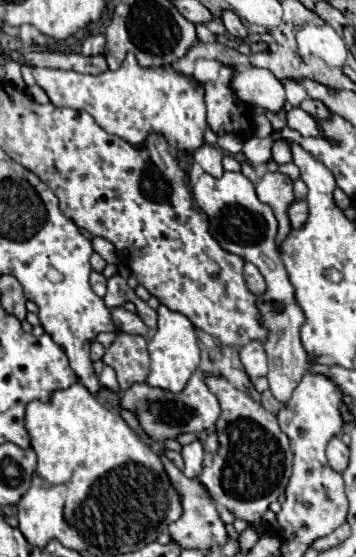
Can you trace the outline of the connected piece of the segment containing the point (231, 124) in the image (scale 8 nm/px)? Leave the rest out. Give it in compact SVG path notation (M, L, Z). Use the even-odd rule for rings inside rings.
M222 64L218 78L210 82L200 82L204 88L204 102L208 108L208 126L214 134L234 134L242 142L254 136L254 122L252 110L246 102L234 96L230 88L230 80L234 78L234 68Z

